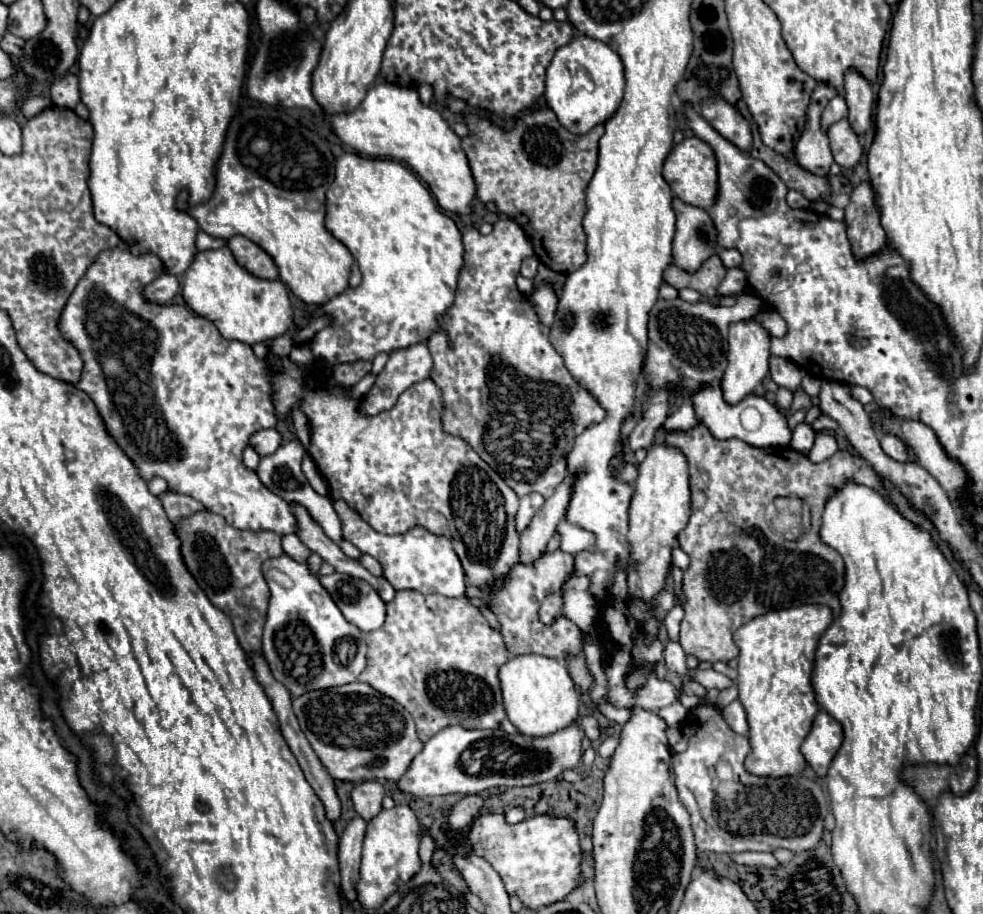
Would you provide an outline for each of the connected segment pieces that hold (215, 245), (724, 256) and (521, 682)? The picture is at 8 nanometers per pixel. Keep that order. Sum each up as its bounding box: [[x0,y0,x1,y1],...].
[[197,231,227,251],[719,249,741,269],[499,653,581,737]]

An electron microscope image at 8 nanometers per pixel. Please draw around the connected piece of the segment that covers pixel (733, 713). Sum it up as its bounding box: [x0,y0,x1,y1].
[721,701,749,737]

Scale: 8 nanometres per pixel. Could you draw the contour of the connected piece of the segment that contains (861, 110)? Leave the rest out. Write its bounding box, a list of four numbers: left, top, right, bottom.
[845,71,875,135]

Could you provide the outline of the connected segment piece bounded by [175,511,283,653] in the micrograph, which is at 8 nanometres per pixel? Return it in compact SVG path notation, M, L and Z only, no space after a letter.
M199 511L175 525L175 529L183 543L181 553L185 565L199 587L215 607L231 617L241 647L247 653L261 653L261 635L269 607L269 587L263 579L261 563L267 557L279 557L283 553L281 537L273 531L253 533L233 529L225 519L219 519L219 515L211 511Z

